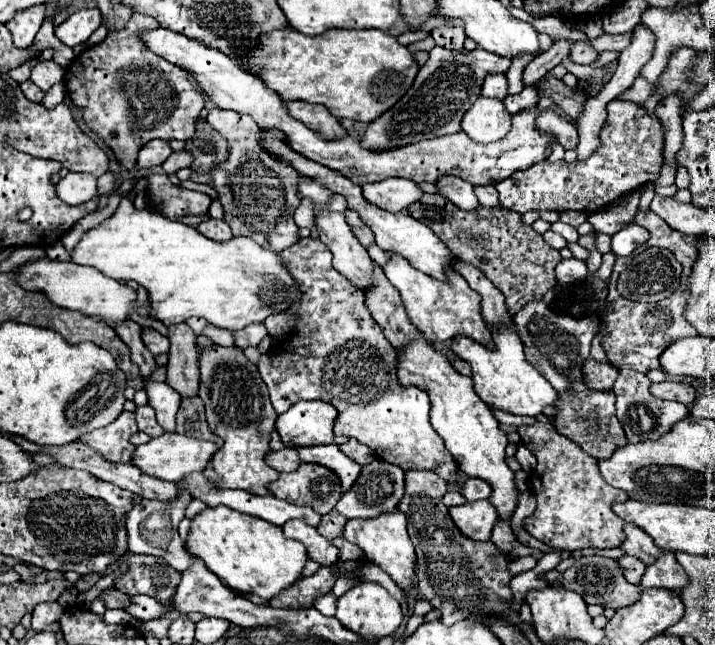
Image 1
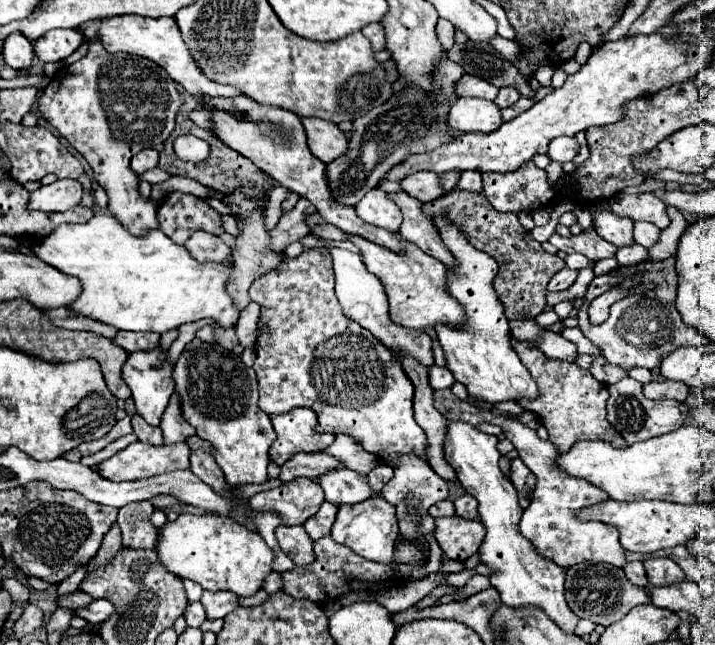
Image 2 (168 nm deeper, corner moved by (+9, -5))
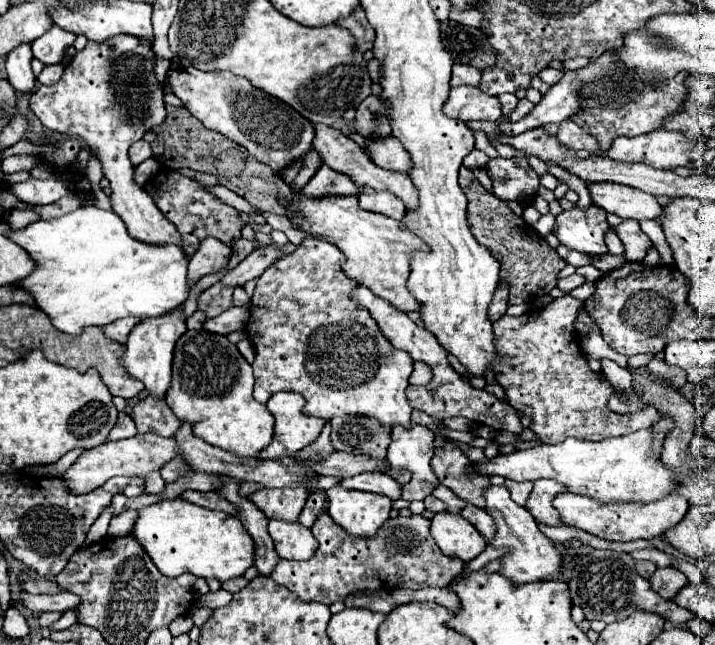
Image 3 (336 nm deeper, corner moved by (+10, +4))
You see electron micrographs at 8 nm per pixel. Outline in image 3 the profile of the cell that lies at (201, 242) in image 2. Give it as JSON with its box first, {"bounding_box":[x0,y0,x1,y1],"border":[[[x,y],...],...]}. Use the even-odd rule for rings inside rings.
{"bounding_box":[188,238,230,282],"border":[[[204,238],[198,246],[198,250],[190,256],[190,266],[188,266],[188,278],[192,278],[194,282],[210,272],[216,272],[220,268],[226,266],[228,258],[230,258],[228,246],[218,240],[218,238]]]}

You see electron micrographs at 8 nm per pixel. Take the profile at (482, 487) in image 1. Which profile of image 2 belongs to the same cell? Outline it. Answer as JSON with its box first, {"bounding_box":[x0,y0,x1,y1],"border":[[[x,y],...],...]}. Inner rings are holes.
{"bounding_box":[455,495,479,521],"border":[[[463,495],[455,501],[455,515],[461,517],[461,519],[467,519],[467,521],[475,521],[479,519],[477,515],[477,499],[471,497],[471,495]]]}

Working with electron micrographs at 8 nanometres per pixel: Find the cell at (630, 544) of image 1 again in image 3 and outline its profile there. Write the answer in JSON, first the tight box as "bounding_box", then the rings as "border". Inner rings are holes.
{"bounding_box":[650,566,688,600],"border":[[[666,566],[666,568],[658,568],[654,572],[654,576],[650,578],[650,584],[652,588],[666,600],[672,598],[672,594],[676,594],[682,586],[688,584],[688,578],[686,574],[682,574],[680,570],[672,568],[672,566]]]}

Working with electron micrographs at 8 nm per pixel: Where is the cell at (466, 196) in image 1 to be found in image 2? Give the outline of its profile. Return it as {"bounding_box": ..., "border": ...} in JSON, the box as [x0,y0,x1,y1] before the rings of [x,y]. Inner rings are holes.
{"bounding_box":[399,171,443,203],"border":[[[419,171],[419,173],[407,175],[405,179],[399,181],[399,185],[407,195],[411,195],[423,203],[435,201],[443,195],[437,173],[433,173],[433,171]]]}

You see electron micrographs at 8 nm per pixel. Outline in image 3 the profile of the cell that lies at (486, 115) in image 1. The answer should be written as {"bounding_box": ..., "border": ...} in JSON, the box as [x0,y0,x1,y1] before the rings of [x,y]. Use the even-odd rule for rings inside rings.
{"bounding_box":[444,86,502,122],"border":[[[458,86],[450,90],[450,98],[444,104],[444,114],[464,122],[470,120],[490,120],[498,122],[502,118],[502,106],[496,96],[482,92],[472,86]]]}

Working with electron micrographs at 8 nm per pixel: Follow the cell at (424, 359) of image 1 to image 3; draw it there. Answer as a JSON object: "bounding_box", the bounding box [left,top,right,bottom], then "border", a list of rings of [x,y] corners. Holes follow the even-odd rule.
{"bounding_box":[484,484,560,584],"border":[[[490,484],[484,490],[484,498],[486,498],[486,510],[488,514],[494,518],[494,526],[496,526],[496,534],[490,540],[490,546],[494,548],[504,548],[506,554],[500,560],[500,570],[498,574],[506,576],[510,582],[514,584],[528,584],[528,582],[546,582],[552,576],[560,574],[560,552],[558,548],[552,544],[552,540],[540,532],[536,520],[532,518],[532,514],[524,508],[518,506],[512,498],[510,498],[510,490],[506,486],[494,486]]]}

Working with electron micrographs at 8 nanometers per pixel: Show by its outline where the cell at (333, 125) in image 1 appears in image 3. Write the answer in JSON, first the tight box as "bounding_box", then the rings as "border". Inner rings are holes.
{"bounding_box":[314,124,418,210],"border":[[[314,124],[314,130],[316,130],[314,150],[320,154],[322,162],[328,164],[328,166],[332,166],[334,170],[344,170],[344,174],[348,174],[350,178],[354,178],[354,182],[360,186],[360,192],[372,194],[372,192],[386,190],[386,192],[396,194],[406,204],[408,210],[416,210],[418,208],[418,190],[414,188],[414,184],[412,184],[412,180],[410,180],[408,174],[388,172],[388,170],[382,170],[380,166],[372,164],[370,158],[364,154],[364,150],[354,140],[350,140],[346,134],[342,134],[340,130],[336,130],[332,126]]]}

